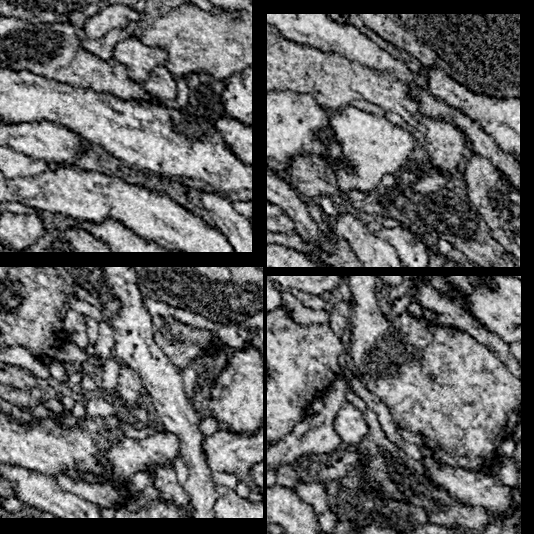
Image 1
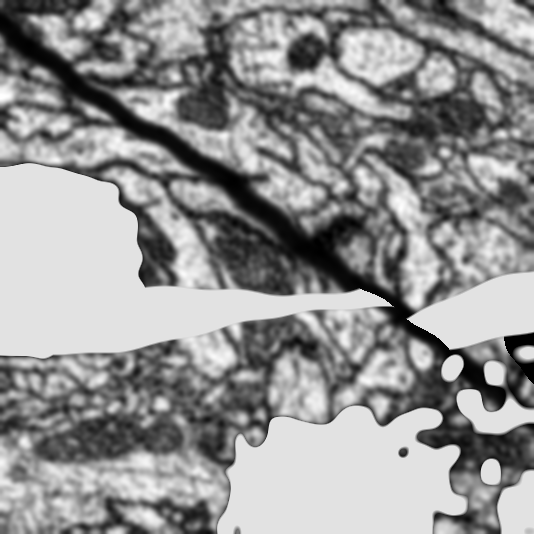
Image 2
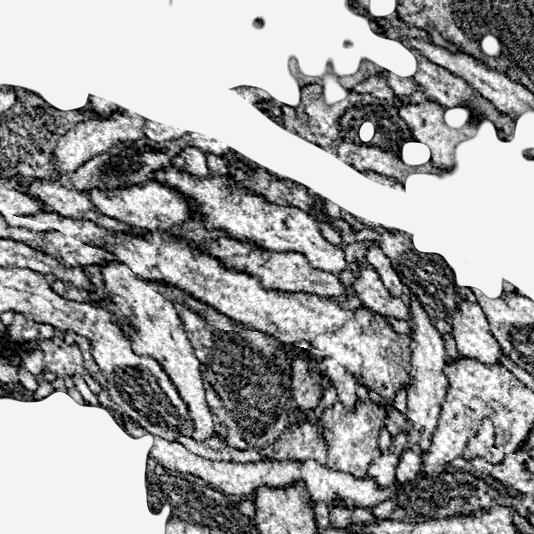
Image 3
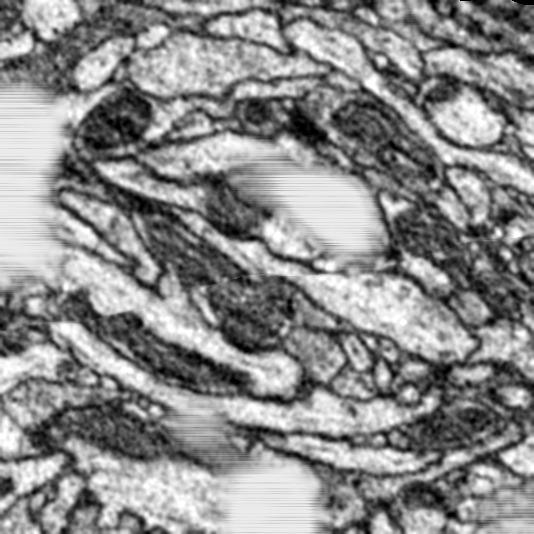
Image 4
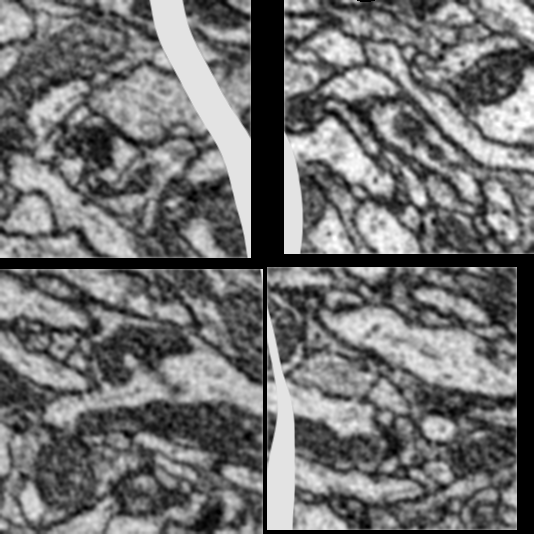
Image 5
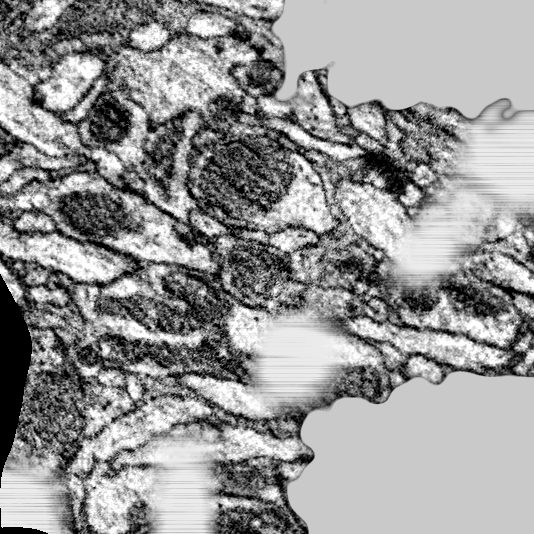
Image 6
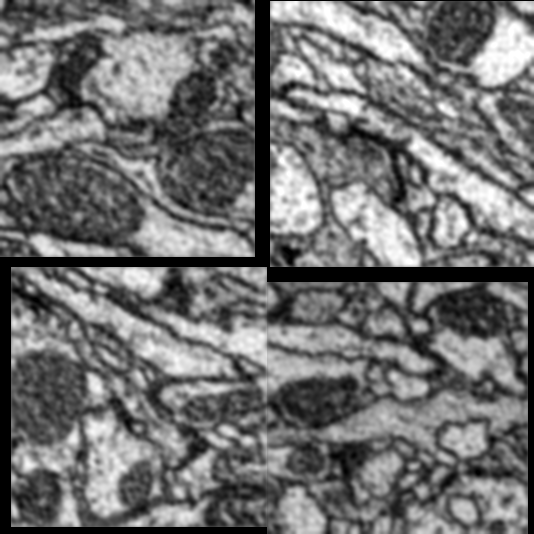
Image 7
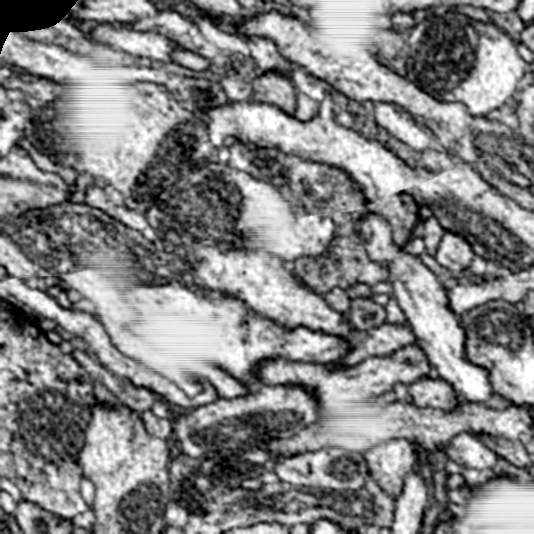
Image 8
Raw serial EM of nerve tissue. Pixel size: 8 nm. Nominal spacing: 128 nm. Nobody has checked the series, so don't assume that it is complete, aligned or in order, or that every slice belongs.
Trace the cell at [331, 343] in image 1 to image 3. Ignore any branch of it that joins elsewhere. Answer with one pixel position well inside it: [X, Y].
[353, 443]

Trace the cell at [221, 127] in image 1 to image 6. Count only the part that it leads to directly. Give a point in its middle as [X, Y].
[495, 268]

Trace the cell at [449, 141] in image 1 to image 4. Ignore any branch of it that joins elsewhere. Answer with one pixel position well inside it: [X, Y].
[473, 193]

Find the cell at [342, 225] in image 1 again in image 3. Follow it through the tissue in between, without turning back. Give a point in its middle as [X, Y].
[429, 385]

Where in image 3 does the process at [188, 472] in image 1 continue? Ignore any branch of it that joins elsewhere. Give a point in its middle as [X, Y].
[150, 320]

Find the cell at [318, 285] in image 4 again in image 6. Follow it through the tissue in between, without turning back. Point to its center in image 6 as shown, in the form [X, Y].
[468, 306]

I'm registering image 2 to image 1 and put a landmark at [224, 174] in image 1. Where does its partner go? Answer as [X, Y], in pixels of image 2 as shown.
[239, 148]

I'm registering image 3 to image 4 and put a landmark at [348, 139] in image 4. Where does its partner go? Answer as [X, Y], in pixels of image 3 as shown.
[356, 147]

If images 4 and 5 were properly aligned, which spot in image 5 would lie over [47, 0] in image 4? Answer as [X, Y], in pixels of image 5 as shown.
[20, 28]

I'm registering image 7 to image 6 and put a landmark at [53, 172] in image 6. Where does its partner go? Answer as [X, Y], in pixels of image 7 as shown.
[27, 154]

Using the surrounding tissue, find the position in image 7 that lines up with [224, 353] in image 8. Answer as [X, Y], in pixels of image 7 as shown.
[219, 323]

